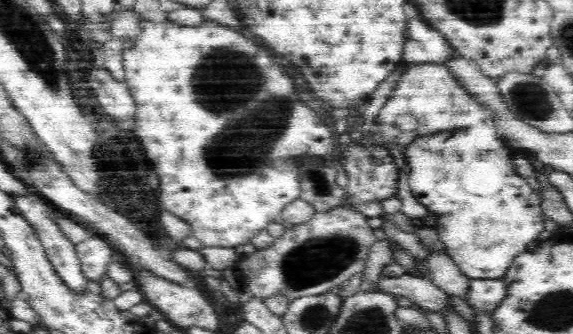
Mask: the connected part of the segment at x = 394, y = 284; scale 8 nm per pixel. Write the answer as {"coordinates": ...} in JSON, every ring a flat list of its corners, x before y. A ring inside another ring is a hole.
{"coordinates":[[383,273,377,286,385,293,407,297,425,310,437,313,453,311,449,295,425,276,415,277,404,273,401,277,388,277]]}

